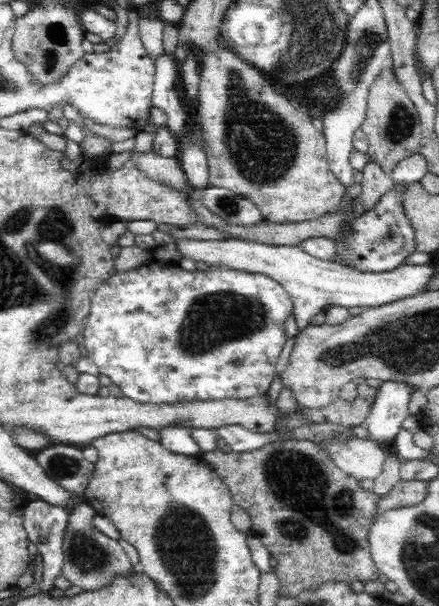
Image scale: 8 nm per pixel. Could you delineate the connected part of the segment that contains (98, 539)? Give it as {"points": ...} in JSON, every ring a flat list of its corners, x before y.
{"points":[[85,501,77,503,73,513,69,514,64,533,64,563,61,575,83,590,100,590,108,586,114,578,122,574,133,573,134,566,117,540,111,539,93,527,93,515,96,511]]}

